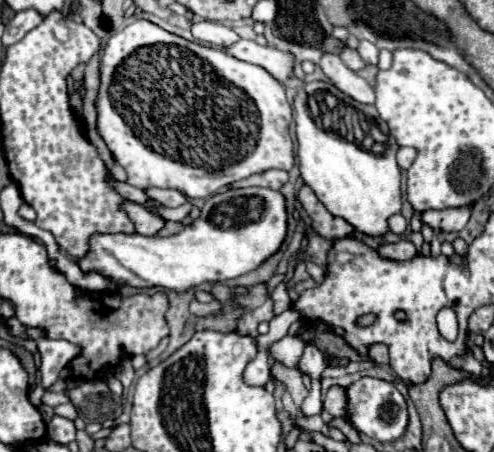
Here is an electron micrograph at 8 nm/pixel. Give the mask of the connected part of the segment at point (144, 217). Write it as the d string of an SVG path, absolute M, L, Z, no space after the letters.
M125 202L123 210L129 214L129 218L135 222L137 232L143 234L143 236L155 236L165 224L163 218L153 216L149 210L145 210L143 206L139 206L135 202Z

